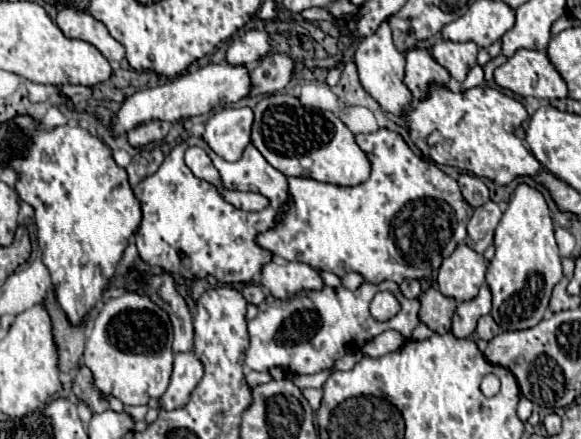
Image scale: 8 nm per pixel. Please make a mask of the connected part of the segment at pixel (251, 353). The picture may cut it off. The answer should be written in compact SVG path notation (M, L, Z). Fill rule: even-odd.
M382 281L378 285L362 283L356 291L350 291L346 287L322 287L318 291L300 291L292 297L278 299L274 295L268 295L258 305L258 315L248 321L248 335L250 345L244 353L244 361L254 371L268 371L270 367L282 367L290 373L320 373L326 369L332 369L336 359L340 359L348 347L362 347L368 341L372 341L382 331L393 329L400 331L404 337L410 339L412 331L420 319L420 301L418 299L406 299L394 281ZM378 289L392 289L398 301L402 303L402 311L388 321L378 323L370 315L368 307L372 297L378 293Z

